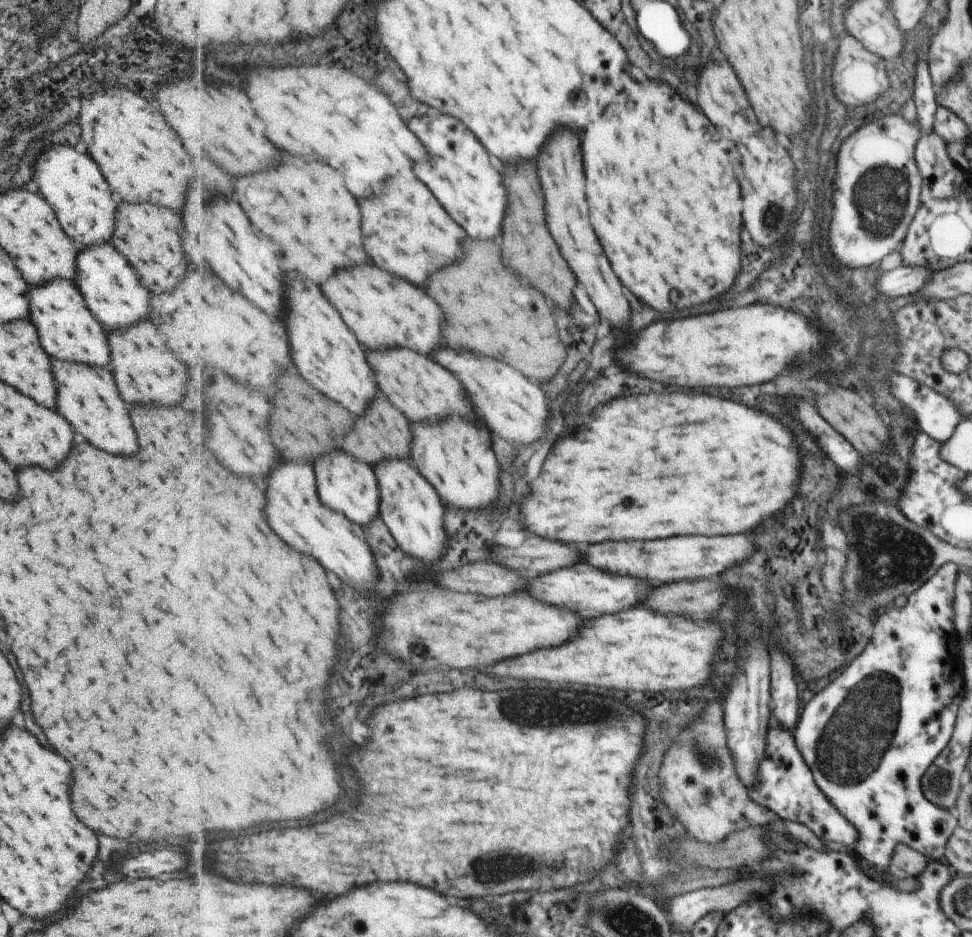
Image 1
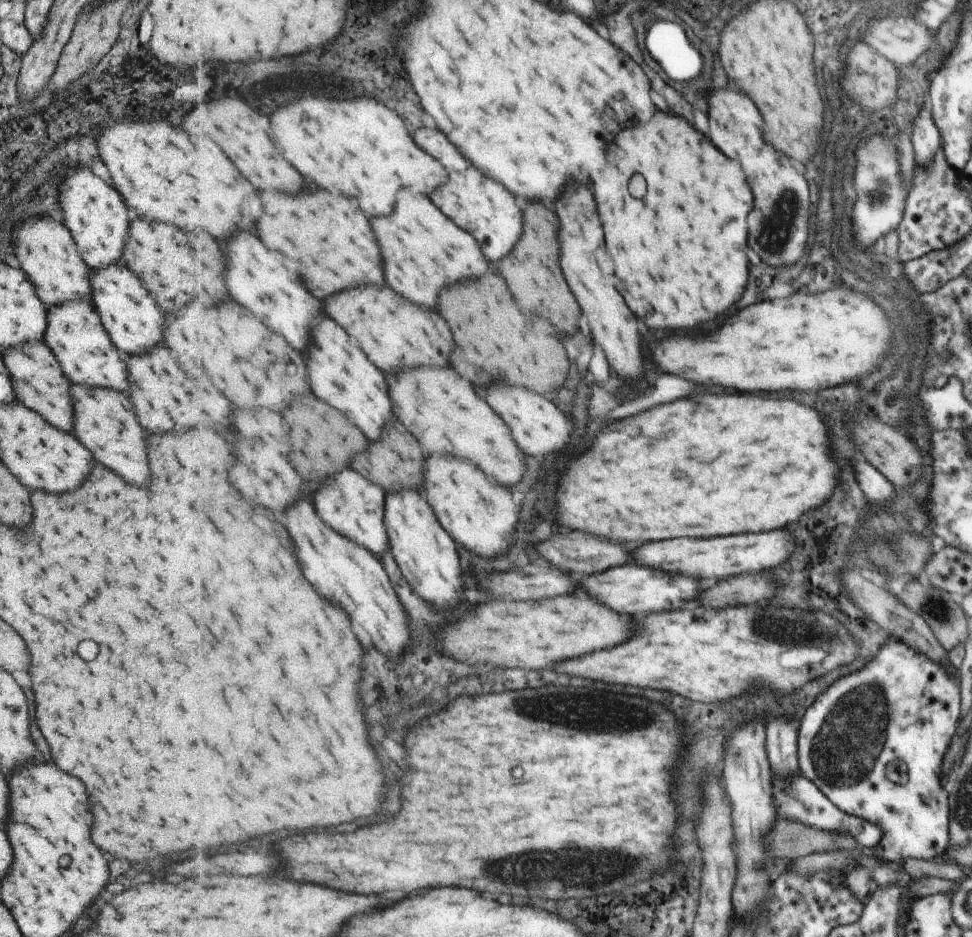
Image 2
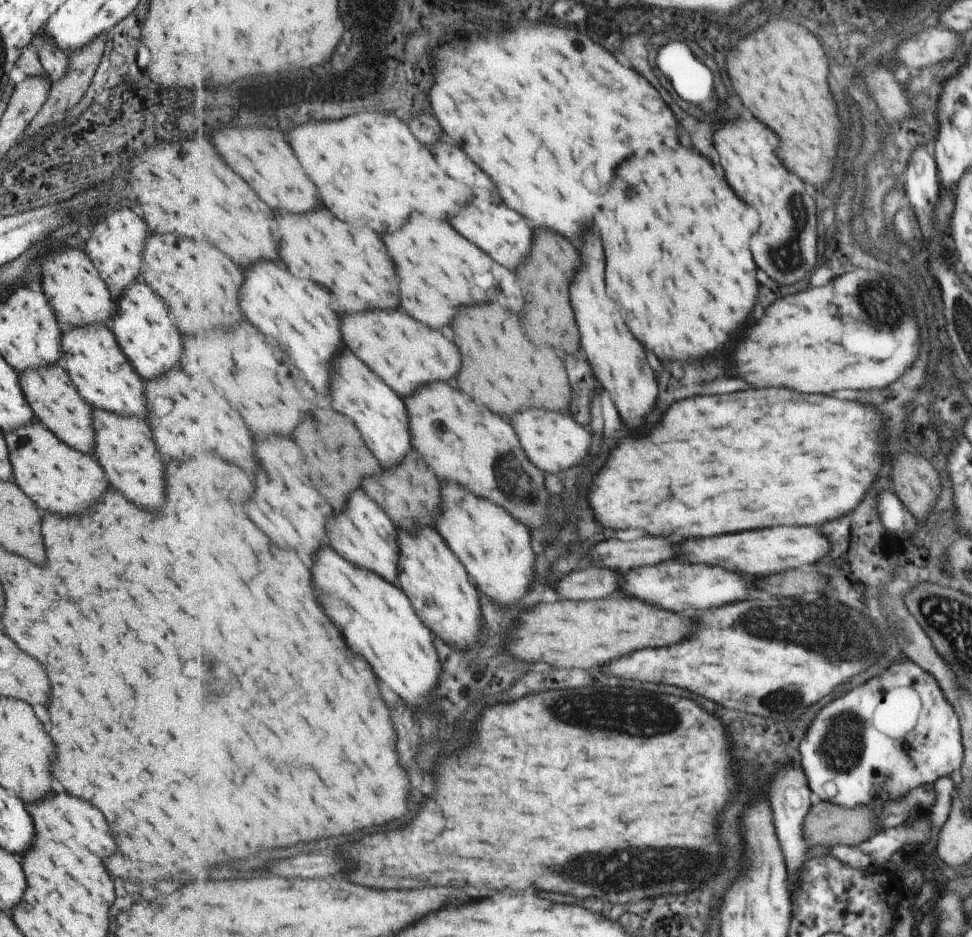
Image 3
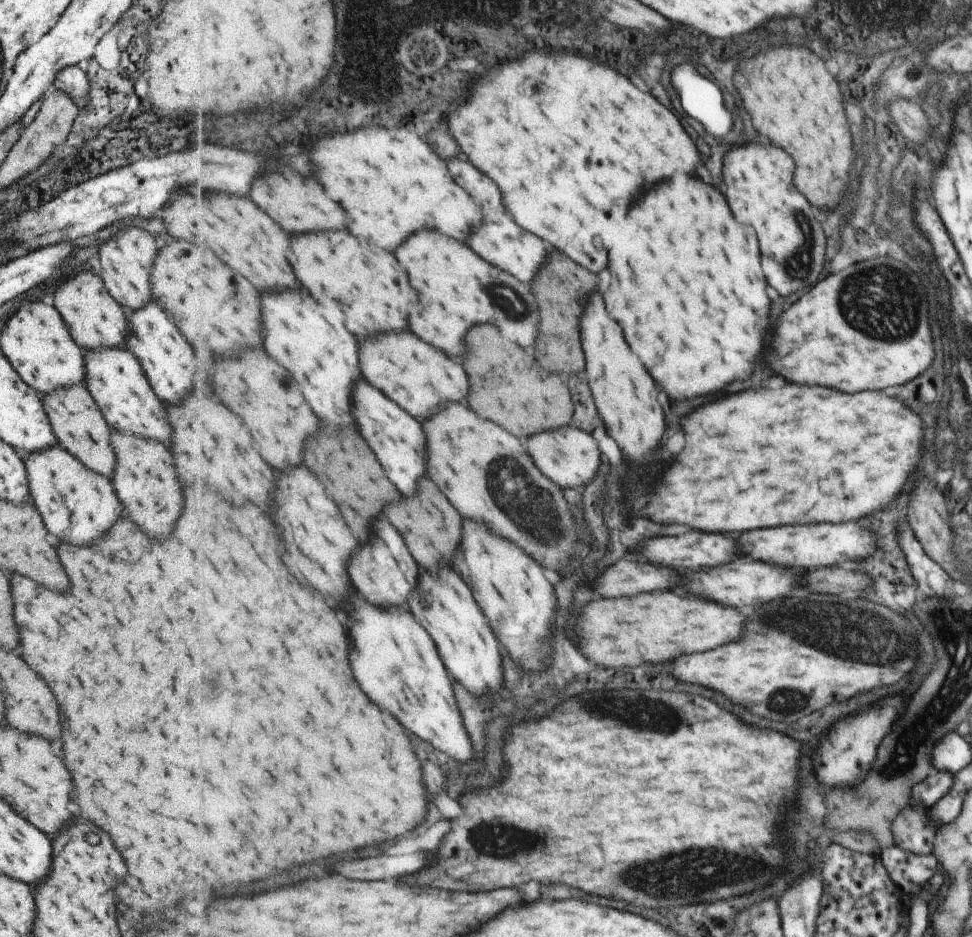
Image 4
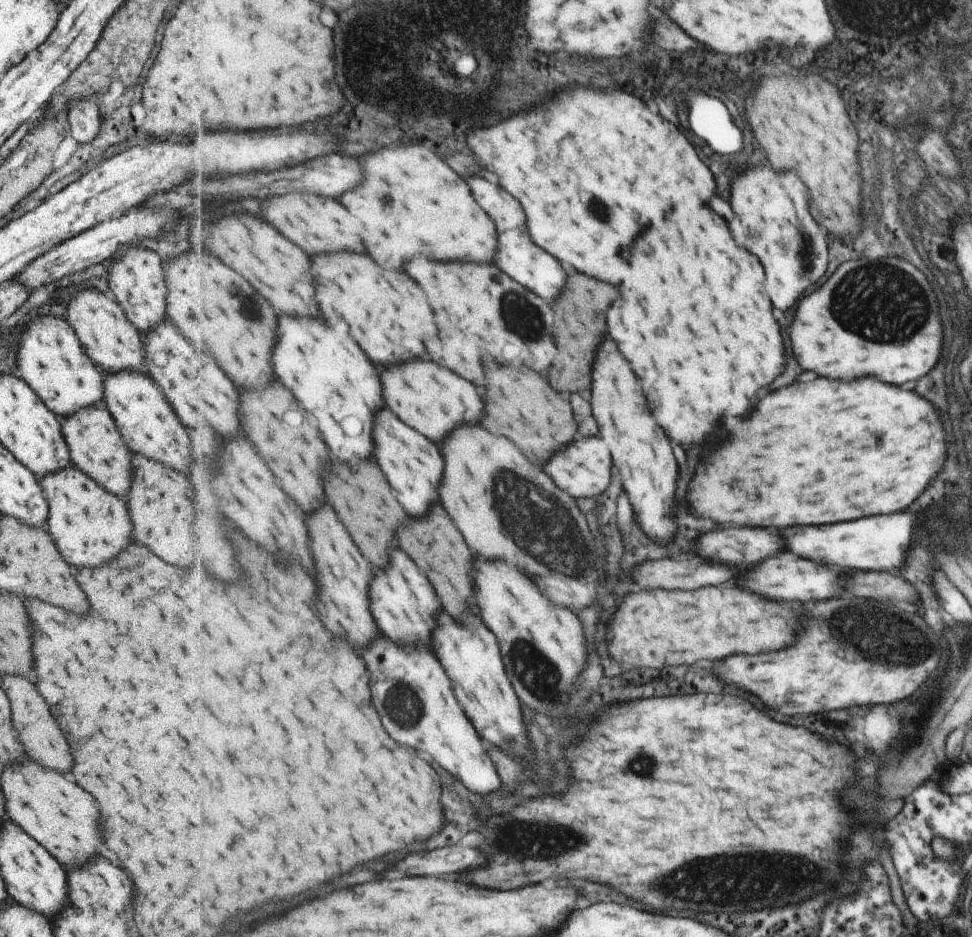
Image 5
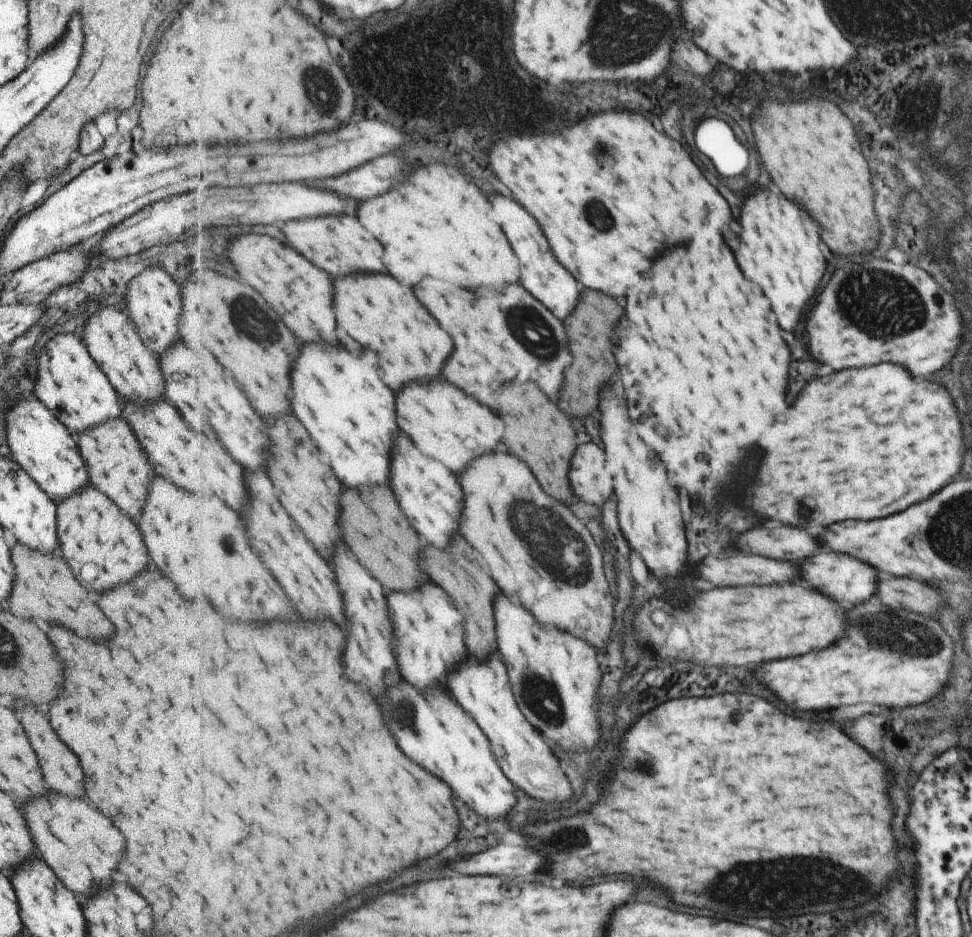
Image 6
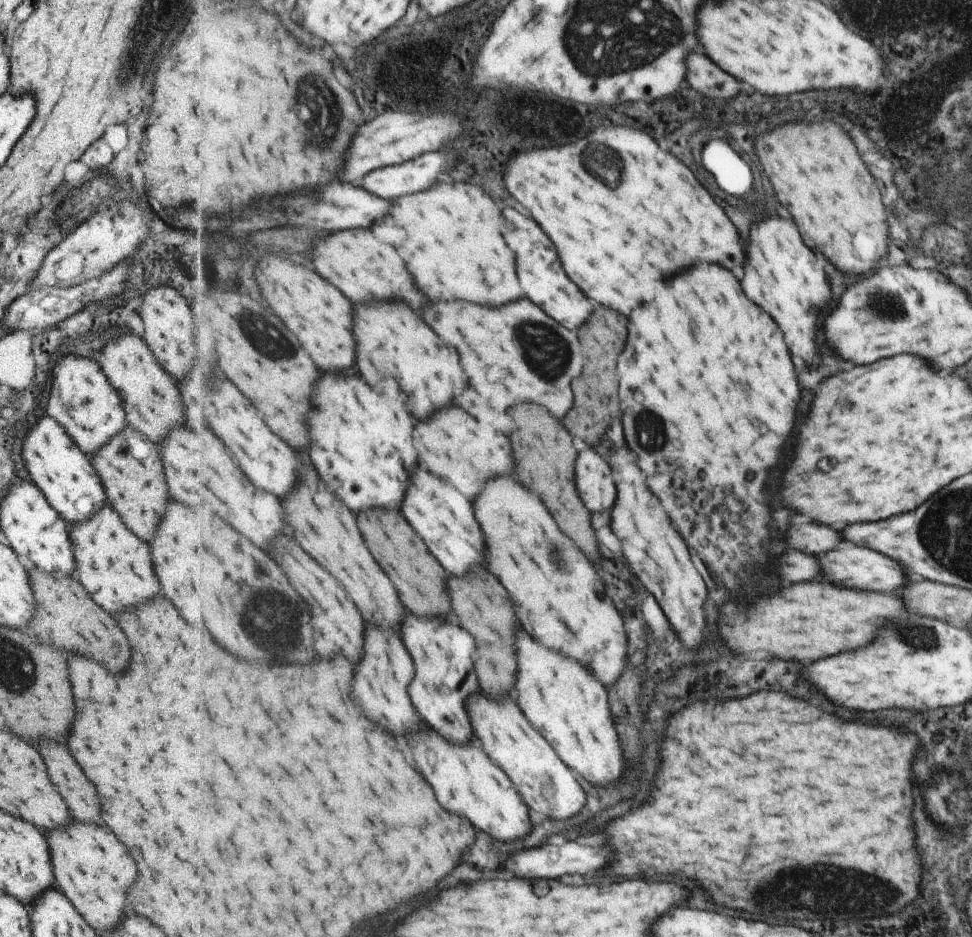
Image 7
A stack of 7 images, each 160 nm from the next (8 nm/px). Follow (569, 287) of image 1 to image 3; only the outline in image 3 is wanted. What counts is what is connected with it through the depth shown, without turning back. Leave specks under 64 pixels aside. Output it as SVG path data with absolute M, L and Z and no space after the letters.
M537 230L535 232L535 252L526 264L517 269L517 277L523 289L527 288L527 312L531 312L531 340L535 344L547 344L557 348L559 352L572 355L581 352L581 332L577 326L574 304L570 300L569 286L574 282L573 274L581 264L581 256L577 248L561 234L553 230Z

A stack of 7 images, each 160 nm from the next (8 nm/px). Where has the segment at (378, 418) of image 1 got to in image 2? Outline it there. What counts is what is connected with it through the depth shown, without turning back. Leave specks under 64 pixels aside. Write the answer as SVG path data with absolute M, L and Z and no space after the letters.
M395 418L393 426L385 432L379 441L370 441L369 448L361 451L353 460L353 468L366 476L370 481L382 486L387 494L391 491L401 491L403 487L422 490L425 484L426 453L419 439L401 422Z

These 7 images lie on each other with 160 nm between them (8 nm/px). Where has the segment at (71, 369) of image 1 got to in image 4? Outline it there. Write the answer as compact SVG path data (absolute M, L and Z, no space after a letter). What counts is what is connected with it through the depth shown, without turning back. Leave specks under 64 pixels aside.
M113 428L110 429L110 445L115 452L111 484L119 504L127 510L131 522L135 522L143 532L147 530L147 536L163 540L171 532L173 522L181 510L181 492L177 492L171 454L155 440L143 440L143 437L129 436Z

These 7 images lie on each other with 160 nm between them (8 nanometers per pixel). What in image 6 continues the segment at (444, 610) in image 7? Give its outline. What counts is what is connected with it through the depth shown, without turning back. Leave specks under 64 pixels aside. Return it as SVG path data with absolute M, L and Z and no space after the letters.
M355 488L343 492L343 534L357 558L371 574L389 590L413 590L425 584L423 572L417 568L417 550L421 550L419 534L403 514L391 488Z

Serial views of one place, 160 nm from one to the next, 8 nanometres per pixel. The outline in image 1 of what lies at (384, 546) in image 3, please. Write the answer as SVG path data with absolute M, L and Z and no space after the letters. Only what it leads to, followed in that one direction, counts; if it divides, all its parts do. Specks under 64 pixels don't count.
M335 450L327 456L321 456L315 464L317 470L318 491L324 505L334 511L344 512L360 529L373 523L381 514L381 484L374 467L367 461L356 459L347 451Z

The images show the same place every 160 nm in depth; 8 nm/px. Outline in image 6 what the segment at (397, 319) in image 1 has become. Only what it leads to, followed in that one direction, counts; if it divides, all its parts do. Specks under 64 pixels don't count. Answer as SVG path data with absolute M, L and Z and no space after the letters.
M447 380L415 382L413 388L407 386L407 392L399 392L399 424L403 424L403 430L413 436L415 444L427 456L441 460L457 474L479 456L503 448L507 424L499 418L499 412L493 412L495 410L483 406Z

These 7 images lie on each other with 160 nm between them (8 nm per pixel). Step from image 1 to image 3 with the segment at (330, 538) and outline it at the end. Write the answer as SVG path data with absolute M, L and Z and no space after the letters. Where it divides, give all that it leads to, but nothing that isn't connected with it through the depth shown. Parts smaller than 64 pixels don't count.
M331 545L315 554L313 576L319 604L343 628L347 644L367 658L381 680L401 696L404 705L431 708L431 692L441 676L441 662L431 630L417 616L407 594L375 572L367 572L335 552Z

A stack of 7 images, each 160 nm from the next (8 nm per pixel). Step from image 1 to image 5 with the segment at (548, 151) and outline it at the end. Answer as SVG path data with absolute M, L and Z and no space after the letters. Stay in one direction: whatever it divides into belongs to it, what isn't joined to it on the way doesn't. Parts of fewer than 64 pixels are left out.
M605 338L599 346L599 356L595 360L595 376L593 376L593 410L601 432L615 456L615 466L621 470L623 486L631 496L631 504L637 512L637 518L643 530L653 540L671 538L677 532L677 524L671 518L679 466L675 460L675 452L667 438L667 432L659 428L659 422L653 410L647 404L643 392L643 380L635 374L631 364L619 354L615 340Z

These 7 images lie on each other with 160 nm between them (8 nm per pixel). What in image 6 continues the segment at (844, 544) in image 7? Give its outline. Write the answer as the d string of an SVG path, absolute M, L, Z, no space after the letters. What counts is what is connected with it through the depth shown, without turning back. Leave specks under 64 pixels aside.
M821 549L811 558L801 561L800 564L801 578L807 580L807 584L811 588L815 588L815 590L823 592L825 596L831 596L833 600L839 600L839 602L859 604L870 598L878 588L878 570L850 554Z

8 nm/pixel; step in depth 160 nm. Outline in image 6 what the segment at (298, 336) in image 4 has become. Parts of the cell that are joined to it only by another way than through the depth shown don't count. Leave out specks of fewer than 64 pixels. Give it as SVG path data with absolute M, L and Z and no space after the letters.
M303 344L299 360L295 360L295 380L291 380L295 384L295 414L307 426L321 452L329 454L335 474L349 488L363 484L389 484L391 450L395 440L393 432L399 430L397 400L395 392L377 376L377 371L377 367L367 364L361 356L353 356L345 346L333 344Z

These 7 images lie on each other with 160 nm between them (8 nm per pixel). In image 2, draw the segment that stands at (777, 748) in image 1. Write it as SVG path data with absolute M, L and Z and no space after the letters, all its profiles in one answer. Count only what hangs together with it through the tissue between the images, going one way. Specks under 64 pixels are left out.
M800 770L791 776L775 778L775 804L779 816L822 831L851 835L858 842L859 848L873 848L881 838L881 831L877 826L841 810L812 780L803 776Z

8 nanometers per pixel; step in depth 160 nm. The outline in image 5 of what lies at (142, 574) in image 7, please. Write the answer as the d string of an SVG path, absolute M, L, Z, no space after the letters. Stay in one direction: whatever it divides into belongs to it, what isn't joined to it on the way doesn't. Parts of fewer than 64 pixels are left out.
M69 463L62 471L37 477L48 509L44 529L53 538L59 554L71 566L99 566L125 548L131 522L123 500L107 494L75 465Z

